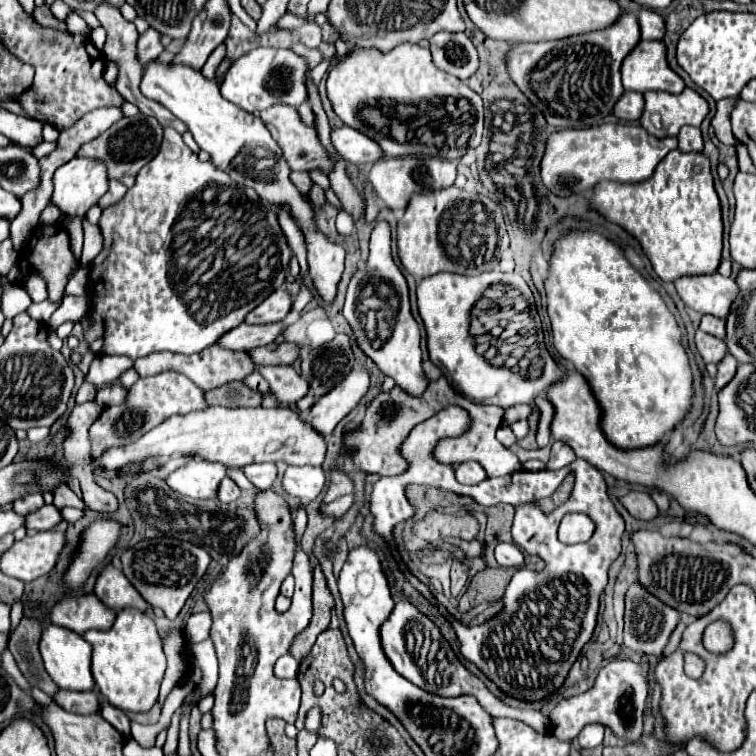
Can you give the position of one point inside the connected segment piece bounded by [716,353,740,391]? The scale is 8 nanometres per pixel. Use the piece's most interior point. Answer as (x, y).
(726, 367)

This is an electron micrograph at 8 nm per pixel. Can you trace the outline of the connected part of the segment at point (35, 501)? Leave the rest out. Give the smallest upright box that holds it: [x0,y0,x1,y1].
[13,493,44,515]

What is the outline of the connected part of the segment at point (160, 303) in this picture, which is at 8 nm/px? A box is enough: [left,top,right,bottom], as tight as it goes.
[84,127,292,359]

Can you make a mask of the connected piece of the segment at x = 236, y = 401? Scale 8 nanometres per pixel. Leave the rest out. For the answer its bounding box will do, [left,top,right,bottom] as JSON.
[206,383,262,407]

